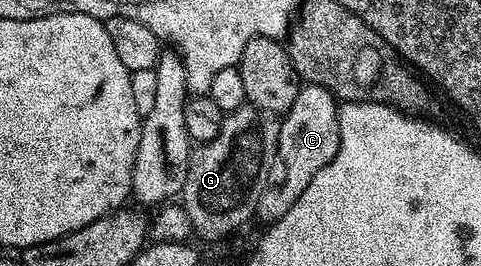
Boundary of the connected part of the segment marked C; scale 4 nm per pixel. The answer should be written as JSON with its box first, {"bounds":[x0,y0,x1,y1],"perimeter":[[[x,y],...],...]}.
{"bounds":[255,84,339,226],"perimeter":[[[305,84],[299,90],[291,110],[280,117],[279,142],[277,143],[277,159],[279,170],[269,173],[263,186],[263,194],[259,194],[259,202],[255,213],[262,225],[268,226],[274,220],[283,218],[291,206],[295,206],[299,194],[307,190],[307,185],[327,162],[331,162],[339,146],[339,104],[335,97],[321,85]]]}

